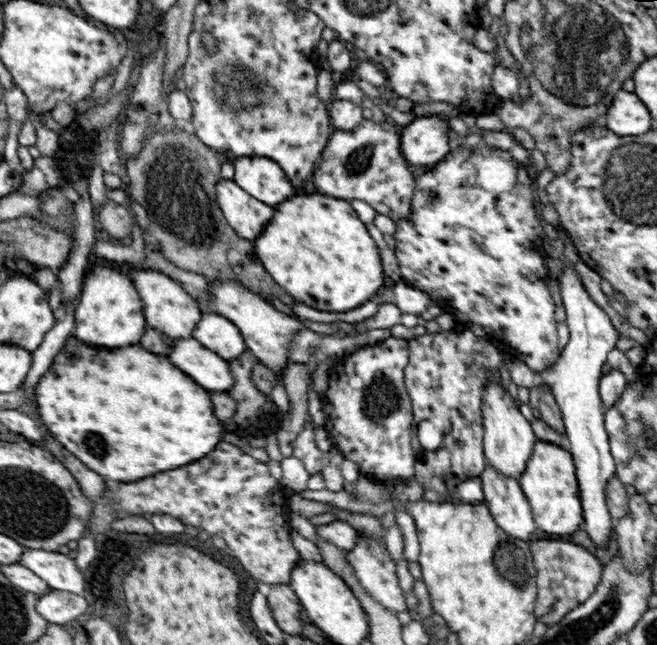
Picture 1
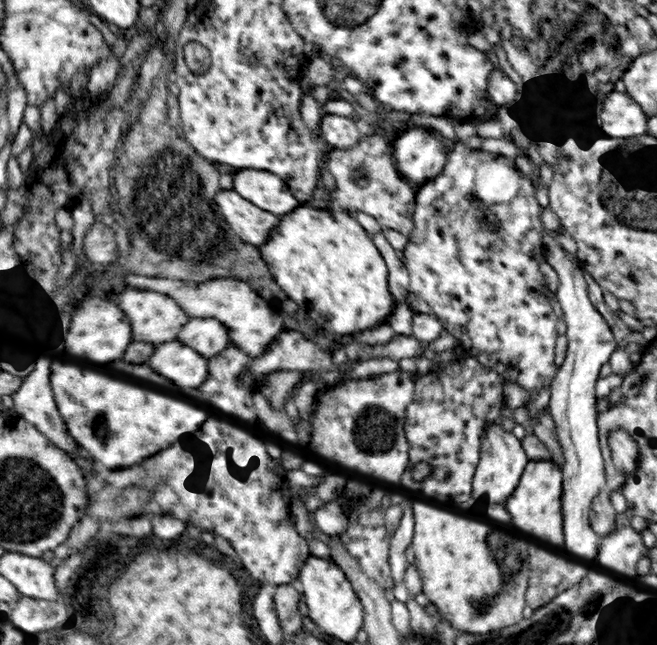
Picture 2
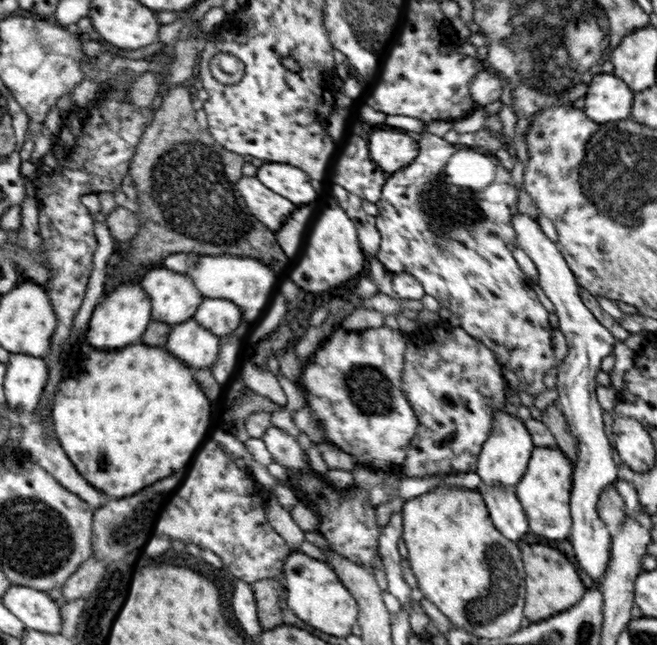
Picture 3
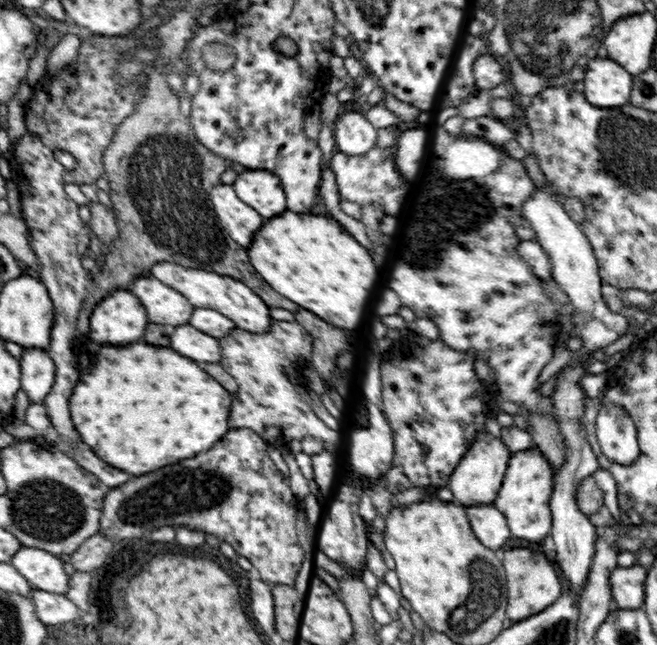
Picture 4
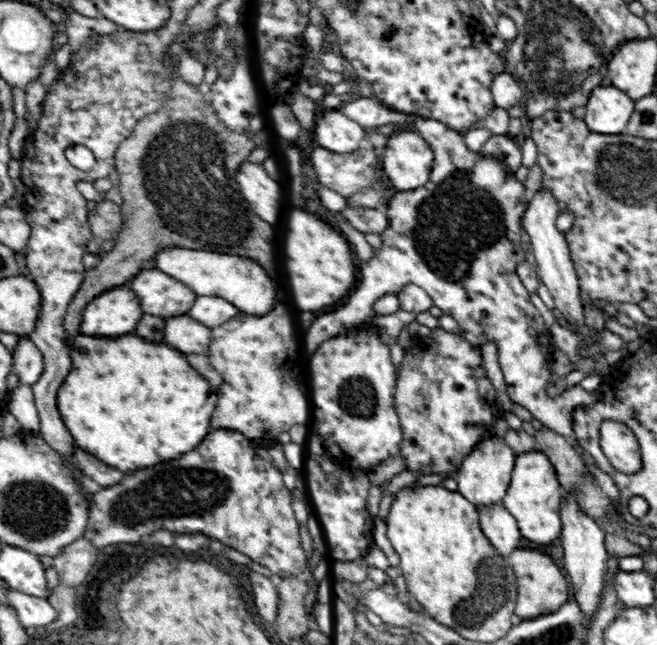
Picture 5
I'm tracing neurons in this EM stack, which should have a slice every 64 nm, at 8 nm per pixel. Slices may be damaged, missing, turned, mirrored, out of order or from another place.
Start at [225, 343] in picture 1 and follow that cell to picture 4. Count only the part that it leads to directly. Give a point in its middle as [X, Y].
[214, 325]

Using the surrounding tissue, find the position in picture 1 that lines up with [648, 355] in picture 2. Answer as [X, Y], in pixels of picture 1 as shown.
[650, 352]

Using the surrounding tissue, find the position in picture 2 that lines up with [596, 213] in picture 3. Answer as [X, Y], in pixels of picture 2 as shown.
[617, 219]

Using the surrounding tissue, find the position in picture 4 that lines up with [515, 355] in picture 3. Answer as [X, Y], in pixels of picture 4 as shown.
[502, 360]

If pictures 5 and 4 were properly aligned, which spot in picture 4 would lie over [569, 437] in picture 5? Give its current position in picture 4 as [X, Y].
[564, 428]

